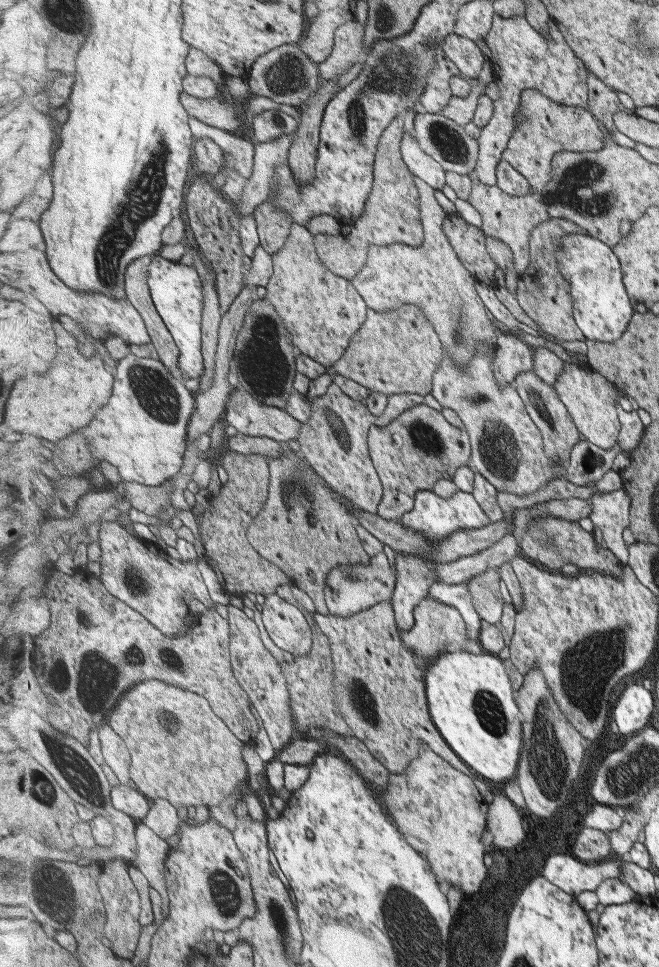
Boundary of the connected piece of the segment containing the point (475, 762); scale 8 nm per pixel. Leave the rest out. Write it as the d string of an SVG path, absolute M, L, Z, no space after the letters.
M466 651L445 652L433 663L422 665L426 670L427 700L435 724L442 732L450 747L479 774L495 782L508 782L517 777L520 758L522 758L523 716L515 702L513 682L505 670L503 660L494 653L486 651L472 654Z

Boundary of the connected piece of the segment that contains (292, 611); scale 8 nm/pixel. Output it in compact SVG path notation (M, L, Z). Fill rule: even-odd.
M277 594L264 596L260 611L263 626L272 642L294 658L310 653L314 645L312 631L305 614Z

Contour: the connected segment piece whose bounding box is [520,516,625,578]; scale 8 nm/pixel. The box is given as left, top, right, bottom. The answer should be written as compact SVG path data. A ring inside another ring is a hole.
M542 516L530 522L520 547L532 560L546 565L550 570L558 571L565 564L574 564L580 570L601 571L617 578L624 575L625 563L617 558L613 552L599 548L592 532L583 530L577 521Z

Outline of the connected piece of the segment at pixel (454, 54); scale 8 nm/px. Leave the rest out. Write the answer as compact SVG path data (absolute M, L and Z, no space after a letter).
M455 32L446 38L443 50L464 77L477 79L488 60L474 40Z

